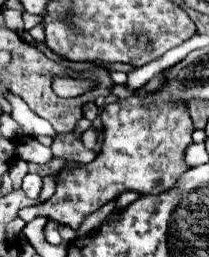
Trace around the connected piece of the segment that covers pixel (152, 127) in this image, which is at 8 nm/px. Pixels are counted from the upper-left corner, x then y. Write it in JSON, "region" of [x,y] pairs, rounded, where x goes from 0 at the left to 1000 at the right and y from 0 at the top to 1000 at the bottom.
{"region":[[[598,381],[512,405],[483,436],[483,467],[502,545],[464,615],[435,638],[321,630],[282,669],[263,755],[196,802],[91,817],[86,840],[124,868],[201,837],[368,895],[416,833],[474,817],[493,794],[579,763],[598,739],[646,739],[665,755],[770,755],[809,739],[895,661],[876,630],[876,591],[923,553],[923,475],[904,459],[895,420],[809,420],[809,405],[742,412],[694,405],[684,389]]]}

